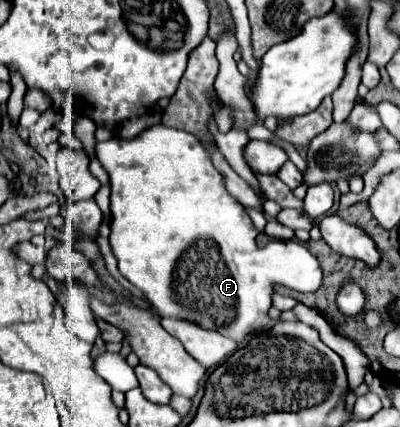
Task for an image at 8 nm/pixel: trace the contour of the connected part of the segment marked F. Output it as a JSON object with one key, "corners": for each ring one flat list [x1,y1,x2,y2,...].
{"corners":[[157,124,131,140,113,136,97,142,95,154,111,178,109,242,117,256,119,272,145,294,159,316,191,320,203,328,219,330,241,344,249,334,257,334,267,326,273,284,283,284,297,292,315,292,321,286,317,258,297,240,271,240,265,247,257,248,257,230,251,218,227,194,223,176,211,164,197,136]]}

